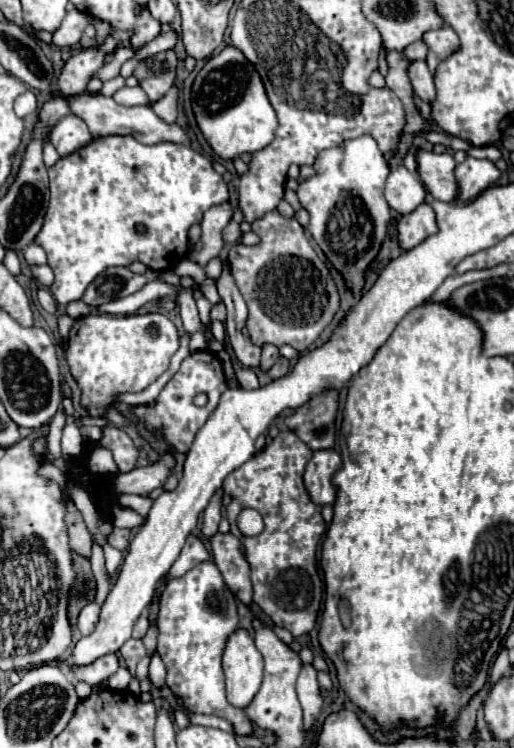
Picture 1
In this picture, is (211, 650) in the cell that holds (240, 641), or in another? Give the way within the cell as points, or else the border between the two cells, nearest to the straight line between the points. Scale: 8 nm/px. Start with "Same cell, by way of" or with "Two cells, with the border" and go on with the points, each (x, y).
Two cells, with the border (239, 628), (228, 639), (222, 657), (222, 667), (225, 675), (225, 690), (228, 701), (234, 707), (244, 710)

